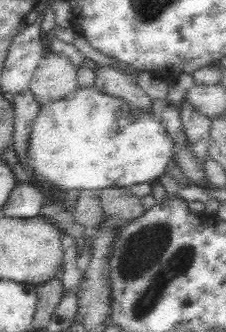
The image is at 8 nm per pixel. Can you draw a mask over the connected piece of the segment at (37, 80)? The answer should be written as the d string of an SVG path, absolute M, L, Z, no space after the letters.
M47 49L38 60L28 87L40 104L51 102L79 88L77 72L78 67L69 57Z

